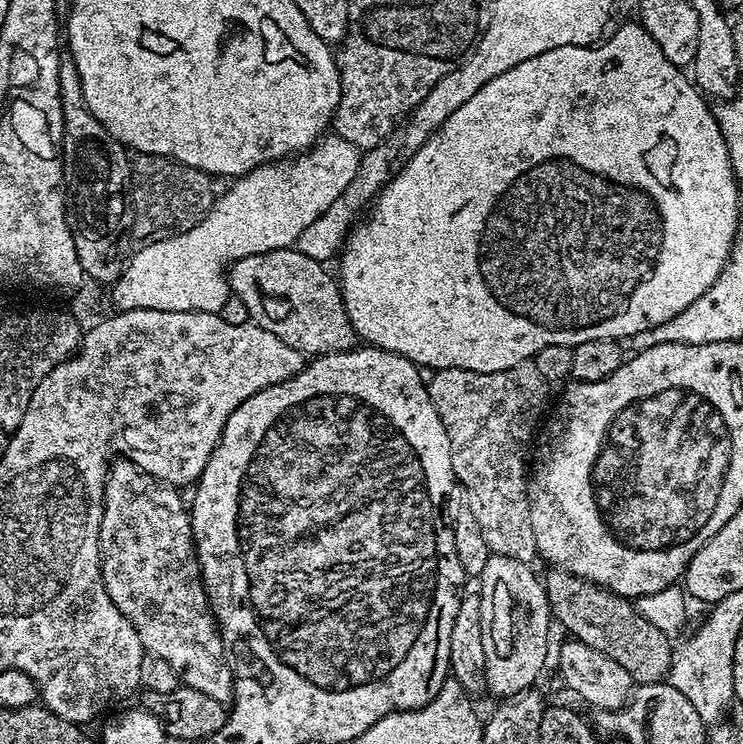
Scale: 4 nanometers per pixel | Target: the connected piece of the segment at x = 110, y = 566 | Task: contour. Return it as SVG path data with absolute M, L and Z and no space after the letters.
M123 458L117 459L108 469L108 477L104 483L104 513L100 523L100 555L104 565L104 585L106 592L118 610L128 617L129 622L138 630L138 638L142 642L145 653L149 656L157 656L170 666L180 675L181 685L185 688L202 690L202 694L210 694L210 698L218 698L225 706L232 703L232 671L228 665L228 660L224 657L224 643L220 637L220 629L216 622L216 617L212 615L212 609L208 606L208 591L204 588L204 581L200 579L200 560L196 556L196 542L192 539L192 518L189 509L184 508L180 500L180 493L175 487L161 482L157 477L151 476L149 472L142 471L137 464Z

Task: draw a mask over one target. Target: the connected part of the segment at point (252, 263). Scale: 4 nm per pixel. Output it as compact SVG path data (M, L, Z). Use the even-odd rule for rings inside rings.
M294 246L279 248L262 254L250 254L228 269L228 287L231 295L242 298L242 306L246 306L248 320L257 324L262 330L270 330L274 338L282 338L286 346L294 346L294 350L304 353L305 357L315 358L331 352L348 352L357 347L358 337L354 326L344 315L344 296L340 293L337 277L327 272L325 265L314 258L306 258Z

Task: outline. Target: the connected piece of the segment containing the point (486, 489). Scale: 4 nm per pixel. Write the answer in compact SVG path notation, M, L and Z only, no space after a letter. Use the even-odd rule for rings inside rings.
M525 362L514 366L510 370L498 370L497 372L475 372L474 370L462 370L461 368L442 368L431 373L427 381L430 402L434 402L434 410L438 418L442 418L442 426L446 426L446 438L450 438L450 454L452 455L452 475L464 489L463 495L468 501L470 510L474 510L474 518L478 521L478 526L482 530L482 538L486 538L486 546L493 556L505 556L514 558L518 562L531 565L532 559L537 559L538 553L534 542L534 530L530 526L530 504L528 502L528 490L530 487L529 477L524 476L524 459L528 456L528 443L532 440L532 435L536 432L536 423L540 420L540 415L544 412L544 403L548 400L550 385L548 381L538 374L535 363Z

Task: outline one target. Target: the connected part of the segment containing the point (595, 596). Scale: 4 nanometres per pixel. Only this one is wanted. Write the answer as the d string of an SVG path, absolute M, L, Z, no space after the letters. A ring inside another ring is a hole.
M552 568L548 573L543 573L542 583L548 595L548 606L551 615L568 631L567 635L573 640L581 640L586 646L606 654L606 658L614 658L626 674L636 684L658 684L667 677L671 670L671 652L673 641L658 626L646 622L642 614L638 614L635 603L627 596L614 594L609 588L598 586L589 580L578 578L569 572L563 572L560 568Z

